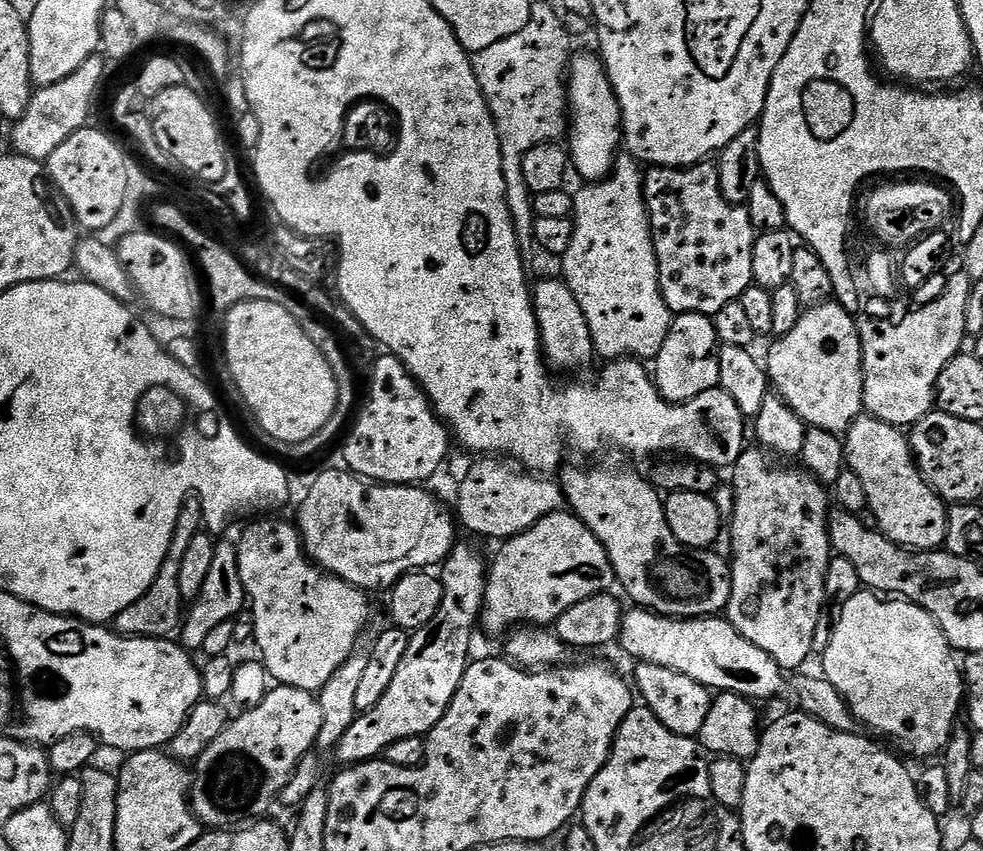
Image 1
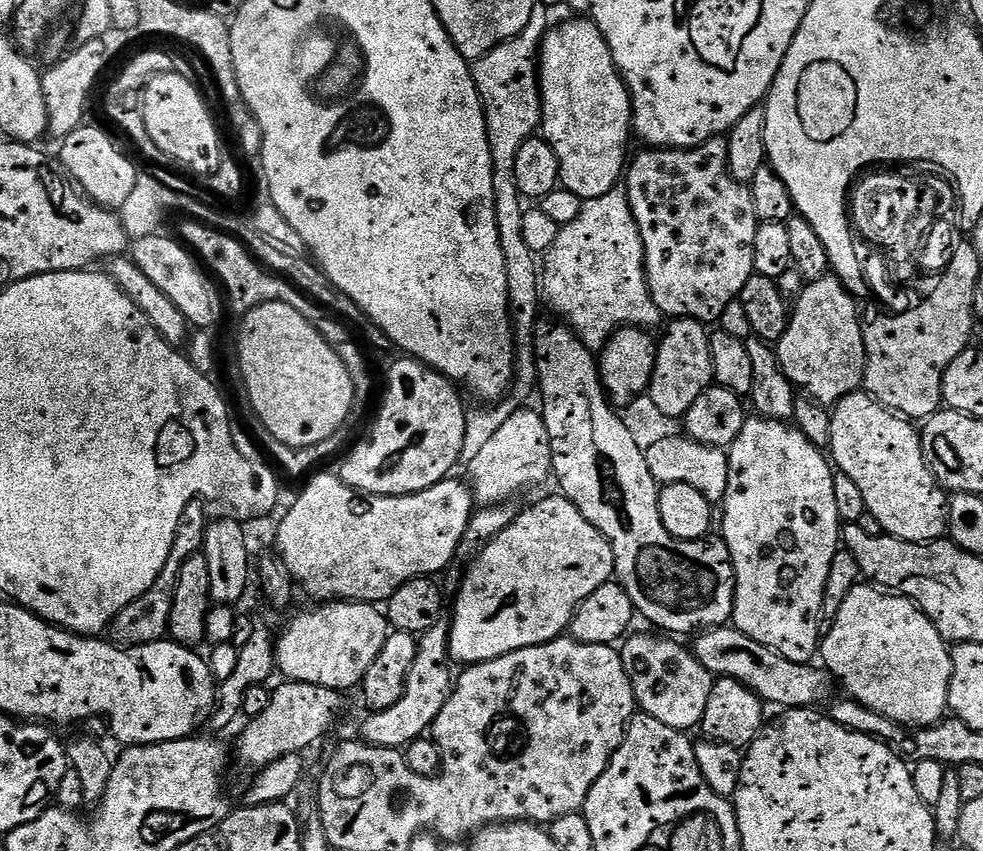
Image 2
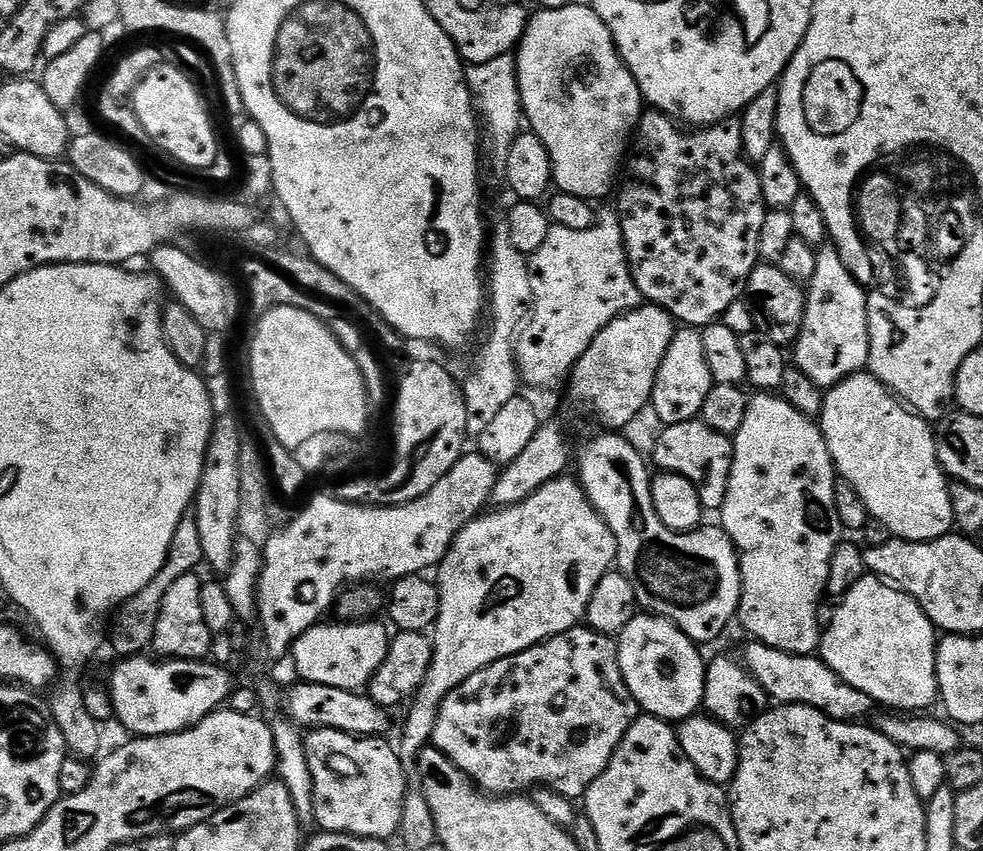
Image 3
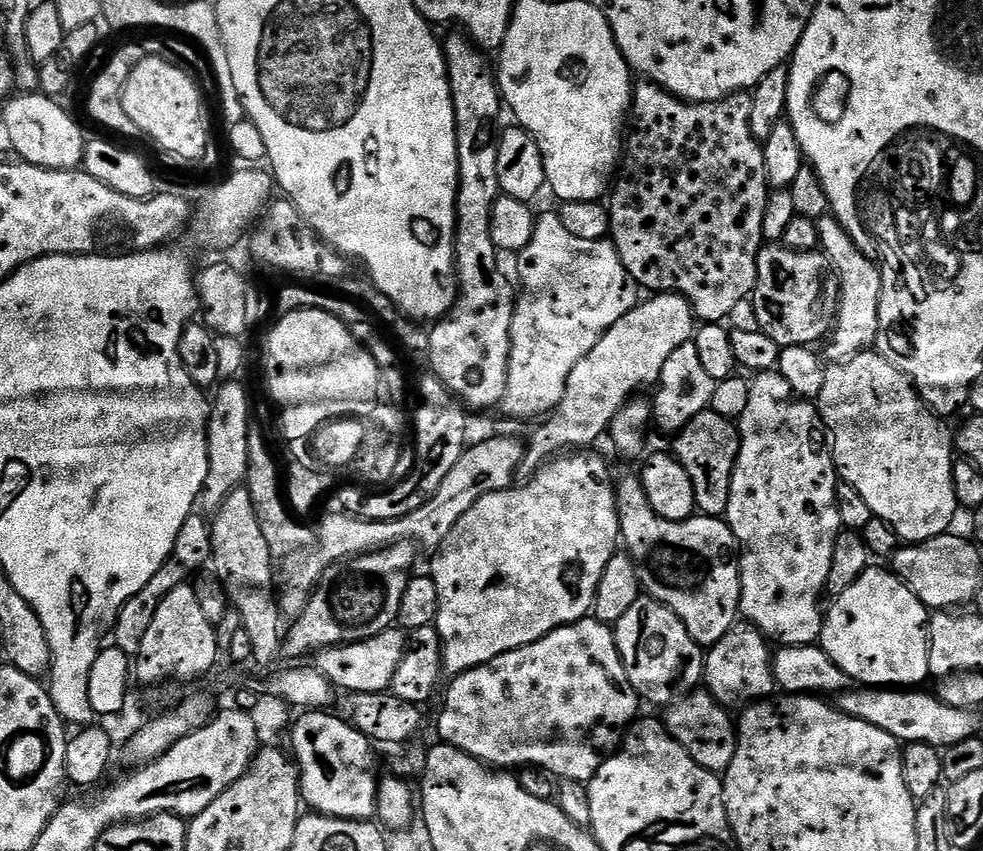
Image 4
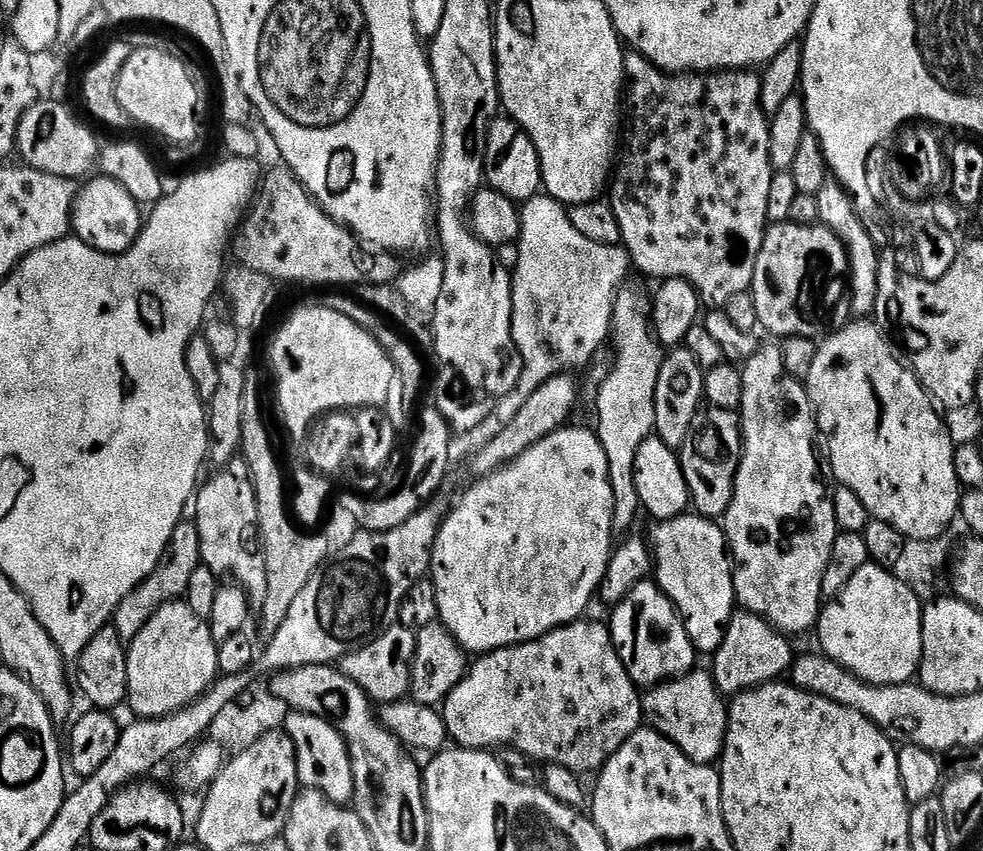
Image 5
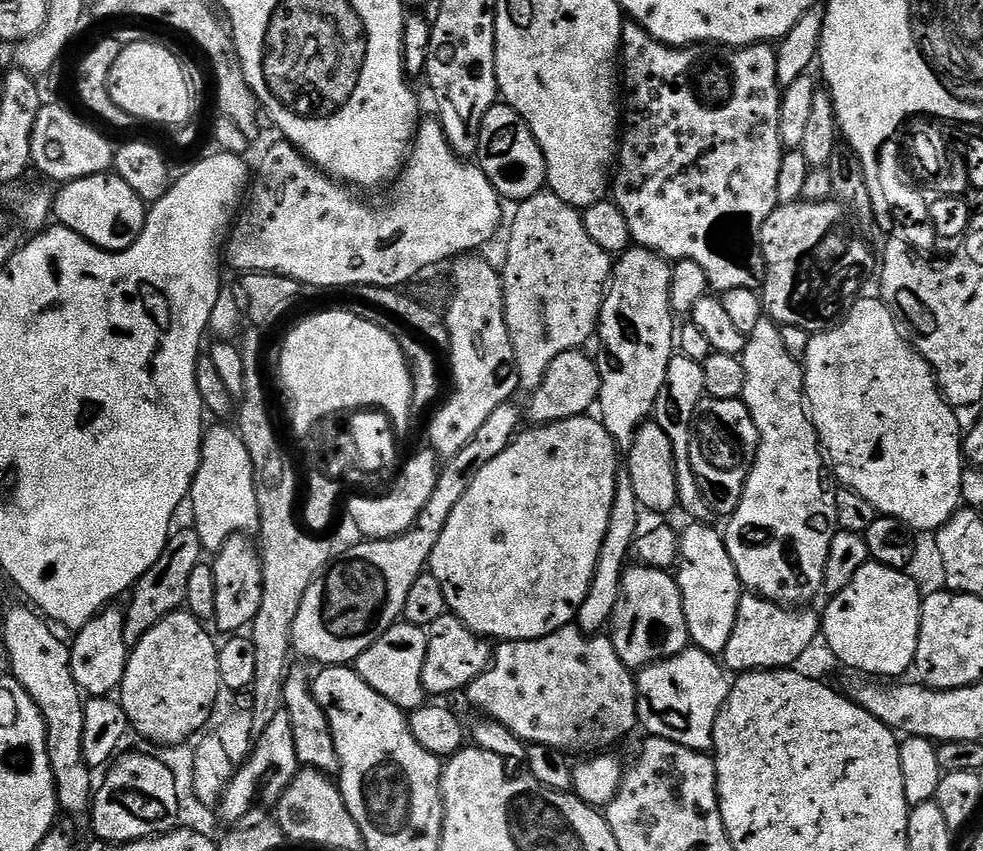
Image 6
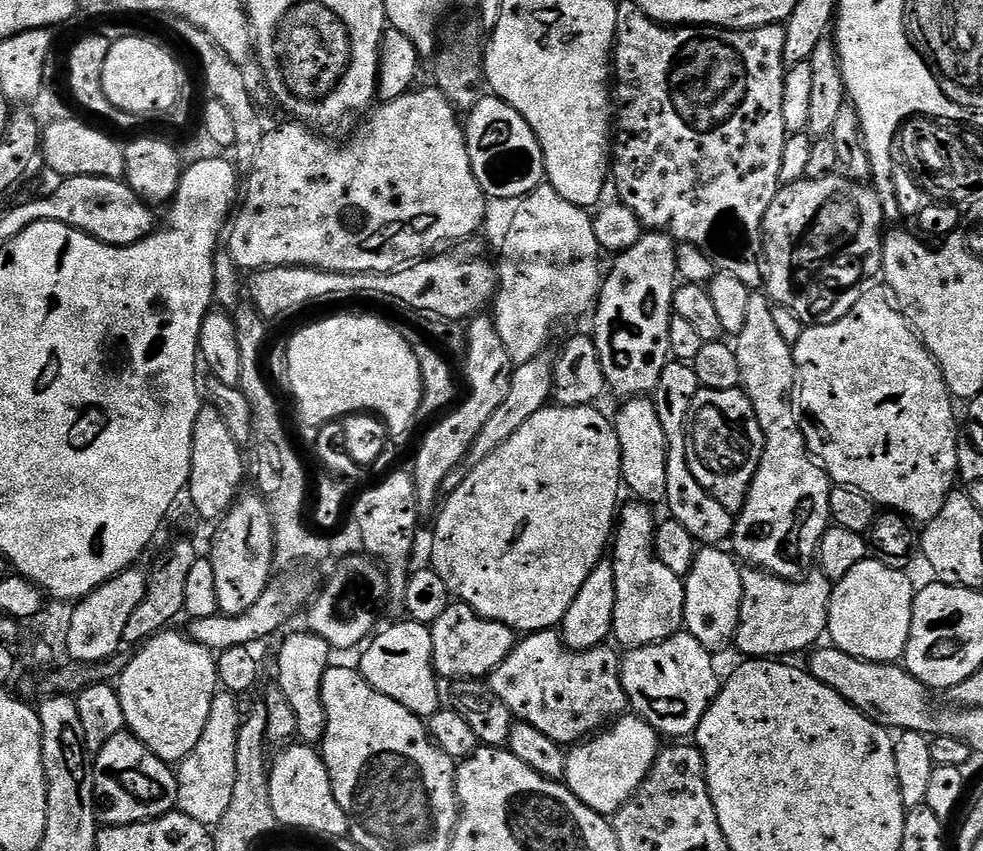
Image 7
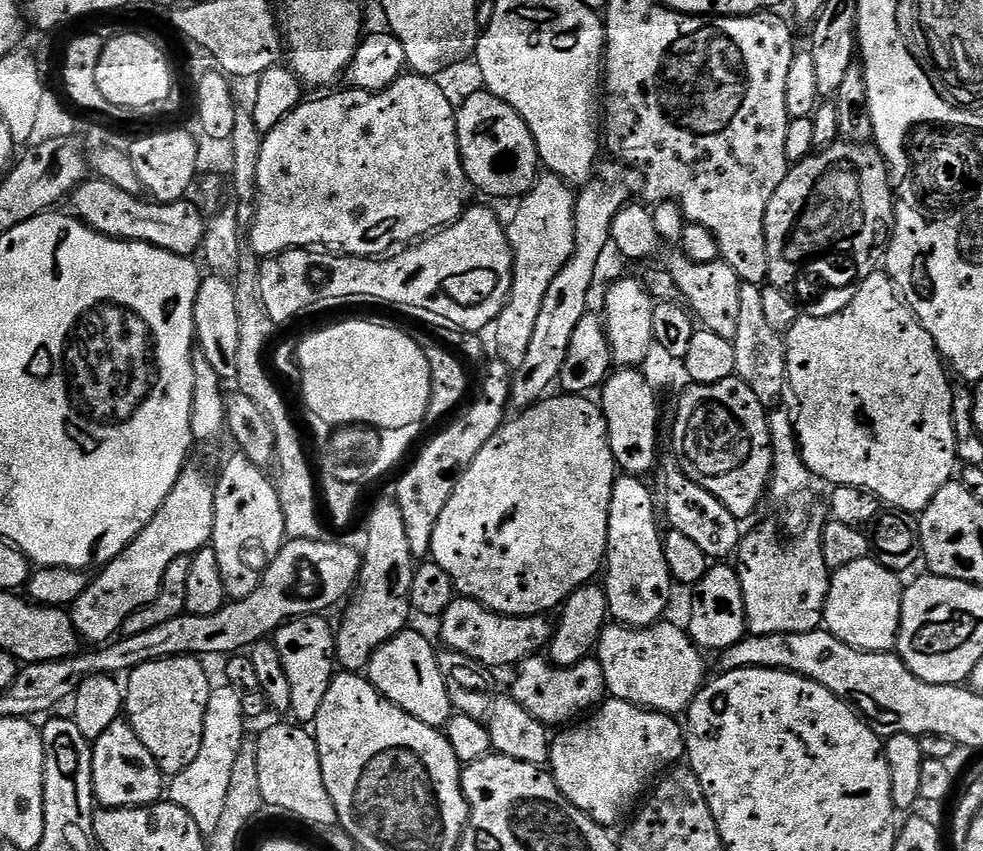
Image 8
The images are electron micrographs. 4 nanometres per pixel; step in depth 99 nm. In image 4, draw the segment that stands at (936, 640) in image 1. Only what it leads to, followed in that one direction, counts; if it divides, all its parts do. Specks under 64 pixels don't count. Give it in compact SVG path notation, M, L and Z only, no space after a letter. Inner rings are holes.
M869 566L841 596L831 601L832 609L826 612L820 629L819 647L833 660L850 678L859 680L862 684L878 688L895 688L908 690L920 686L923 680L929 679L928 674L928 622L929 609L913 594L895 572L887 567Z

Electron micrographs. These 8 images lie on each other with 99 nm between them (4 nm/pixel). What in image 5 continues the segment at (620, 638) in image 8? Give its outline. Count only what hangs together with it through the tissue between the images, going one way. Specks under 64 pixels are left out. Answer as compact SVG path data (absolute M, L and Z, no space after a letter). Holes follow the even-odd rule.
M693 670L674 680L649 687L642 696L642 716L656 731L667 740L672 740L696 764L715 765L724 752L724 736L728 733L728 710L725 697L712 679L711 671Z

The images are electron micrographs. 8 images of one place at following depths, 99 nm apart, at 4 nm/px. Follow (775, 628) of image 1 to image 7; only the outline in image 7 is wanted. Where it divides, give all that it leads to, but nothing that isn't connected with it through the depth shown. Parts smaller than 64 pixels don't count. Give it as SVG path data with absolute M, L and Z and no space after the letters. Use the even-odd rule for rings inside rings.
M753 291L748 309L746 323L734 338L738 370L740 371L740 387L750 398L754 406L754 414L762 426L764 449L758 462L758 470L752 479L744 508L735 517L732 526L730 548L745 565L763 568L772 576L780 576L783 580L802 580L813 571L818 560L820 539L830 526L830 494L834 487L823 467L809 452L804 435L798 423L798 408L794 403L794 393L798 388L796 378L796 360L792 356L793 345L782 338L781 332L774 323L773 301L763 291Z

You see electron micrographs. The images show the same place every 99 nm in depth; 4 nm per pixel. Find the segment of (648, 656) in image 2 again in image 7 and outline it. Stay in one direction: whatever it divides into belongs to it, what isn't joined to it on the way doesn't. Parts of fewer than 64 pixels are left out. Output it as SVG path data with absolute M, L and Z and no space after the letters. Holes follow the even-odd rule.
M643 502L631 503L628 505L625 503L619 509L618 523L614 528L614 539L610 544L610 563L614 570L612 636L624 650L640 648L644 644L657 644L676 635L684 628L684 580L678 574L673 574L656 556L654 538L658 520L657 517L652 517L653 509Z

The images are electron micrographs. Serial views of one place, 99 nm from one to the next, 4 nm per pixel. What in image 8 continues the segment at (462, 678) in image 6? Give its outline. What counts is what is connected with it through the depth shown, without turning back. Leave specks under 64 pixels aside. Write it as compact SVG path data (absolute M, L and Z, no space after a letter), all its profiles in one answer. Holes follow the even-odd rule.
M457 595L450 606L438 618L440 624L440 644L450 650L458 650L458 654L466 654L474 658L482 667L495 670L495 668L508 668L518 666L523 660L529 660L530 657L543 653L552 640L554 624L547 615L542 616L507 616L501 612L491 612L486 606L482 606L477 600L472 600L468 596Z

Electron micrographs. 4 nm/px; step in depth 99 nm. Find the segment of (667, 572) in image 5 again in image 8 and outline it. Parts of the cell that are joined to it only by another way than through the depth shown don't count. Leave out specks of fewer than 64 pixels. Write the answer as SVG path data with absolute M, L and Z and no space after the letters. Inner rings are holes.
M716 562L694 586L696 592L692 596L692 613L688 616L686 631L692 637L692 643L701 650L716 648L723 650L734 646L746 635L744 618L744 599L742 598L742 582L735 567L728 562Z

